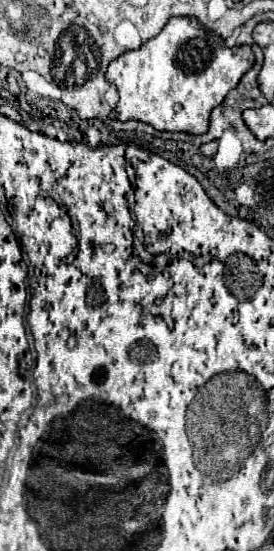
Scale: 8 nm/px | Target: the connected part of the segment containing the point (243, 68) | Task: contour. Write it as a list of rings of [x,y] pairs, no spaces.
[[[170,18],[164,30],[144,42],[138,50],[128,50],[110,62],[106,70],[106,80],[118,88],[120,100],[110,112],[109,118],[126,122],[140,120],[156,130],[168,132],[188,132],[188,134],[206,134],[208,118],[212,108],[224,102],[226,94],[238,86],[238,80],[254,66],[254,52],[250,46],[228,48],[220,36],[198,24],[194,18]]]

